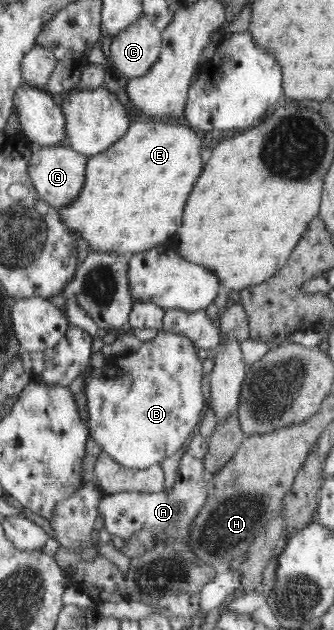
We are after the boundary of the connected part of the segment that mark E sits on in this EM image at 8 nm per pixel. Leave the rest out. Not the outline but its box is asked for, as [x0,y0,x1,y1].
[57,122,203,255]

